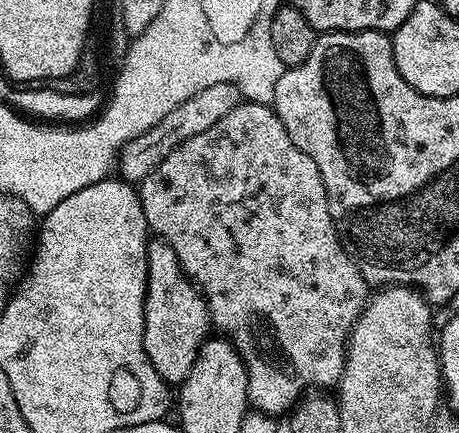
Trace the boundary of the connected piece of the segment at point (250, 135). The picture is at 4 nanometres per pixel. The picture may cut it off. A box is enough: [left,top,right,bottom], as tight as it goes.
[138,101,370,417]

